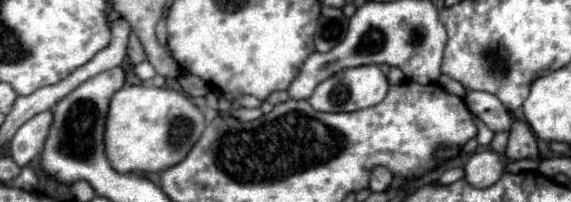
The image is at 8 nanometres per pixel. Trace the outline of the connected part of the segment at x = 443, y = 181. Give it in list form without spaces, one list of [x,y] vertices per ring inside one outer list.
[[[461,167],[450,168],[450,169],[444,170],[441,173],[441,175],[438,179],[438,183],[440,185],[449,185],[463,177],[464,177],[463,168],[461,168]]]

